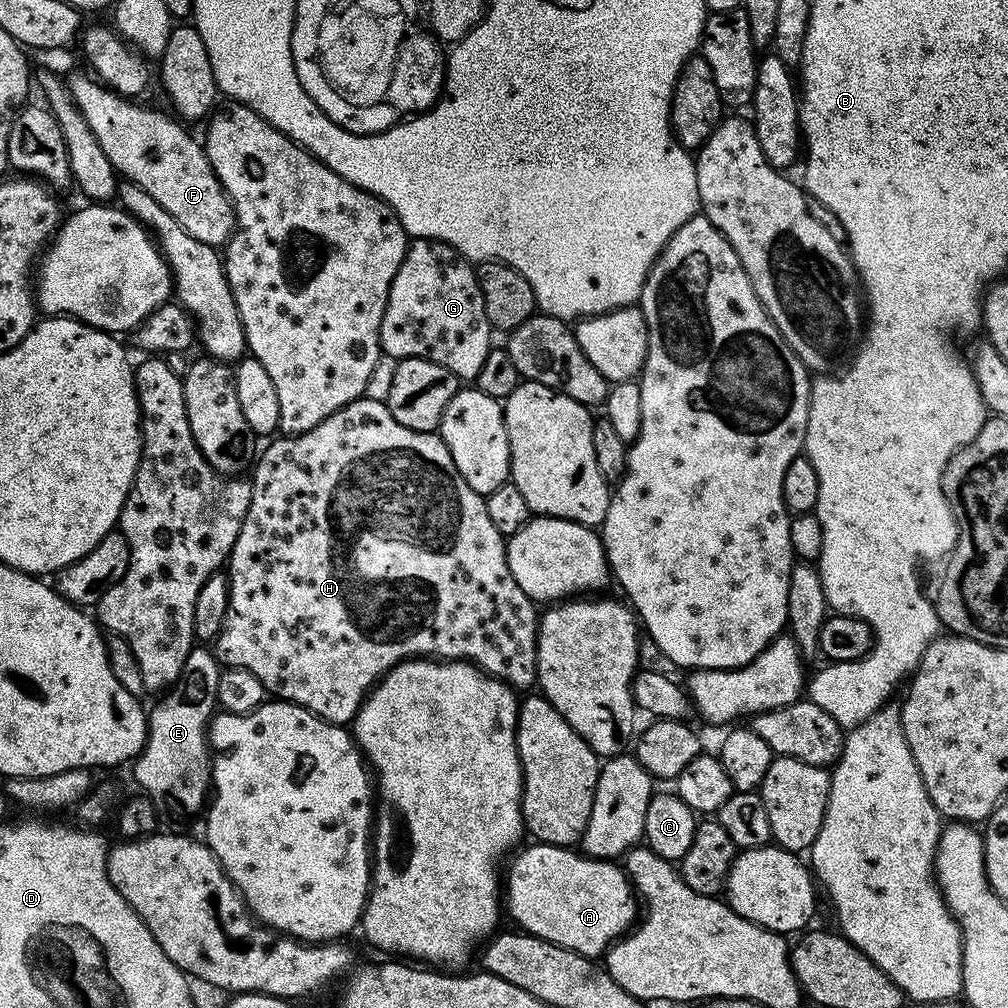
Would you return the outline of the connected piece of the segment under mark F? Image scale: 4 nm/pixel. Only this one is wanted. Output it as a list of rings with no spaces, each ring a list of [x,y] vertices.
[[[84,72],[67,77],[68,92],[114,170],[127,183],[146,190],[158,206],[166,209],[184,227],[190,238],[213,246],[227,245],[236,231],[236,215],[204,153],[203,143],[197,137],[195,140],[184,129],[187,127],[167,111],[147,108],[140,104],[144,102],[122,96]]]

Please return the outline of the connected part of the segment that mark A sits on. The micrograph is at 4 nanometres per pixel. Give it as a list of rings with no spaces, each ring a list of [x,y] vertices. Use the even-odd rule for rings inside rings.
[[[539,842],[529,843],[529,848],[521,847],[519,851],[511,857],[512,865],[509,866],[508,872],[506,868],[506,912],[516,919],[515,927],[519,931],[527,932],[530,936],[537,936],[542,938],[546,942],[554,942],[558,946],[562,946],[566,950],[574,950],[578,954],[583,956],[590,956],[593,958],[600,958],[607,953],[608,949],[625,935],[633,927],[633,924],[637,921],[638,912],[636,916],[636,900],[638,904],[638,898],[635,889],[632,887],[631,880],[627,876],[627,872],[624,871],[621,865],[618,865],[615,861],[598,860],[596,857],[588,857],[583,853],[574,853],[573,849],[563,845],[555,844],[542,844]]]

